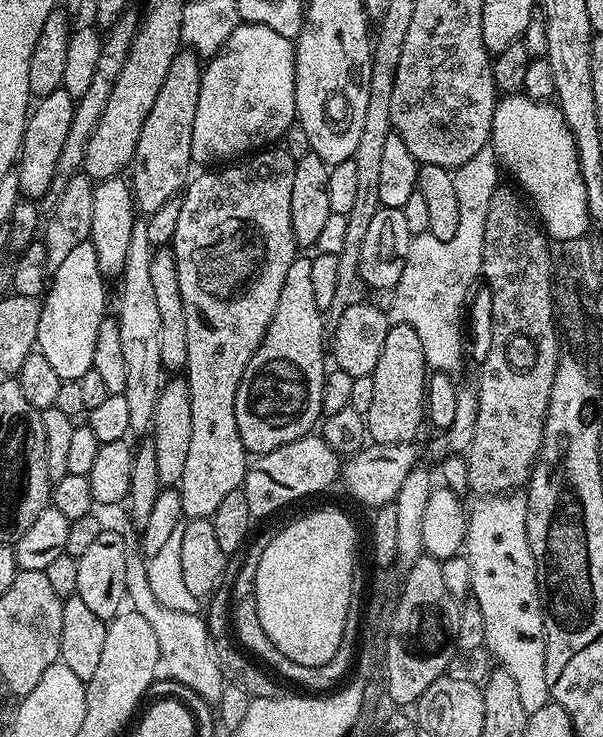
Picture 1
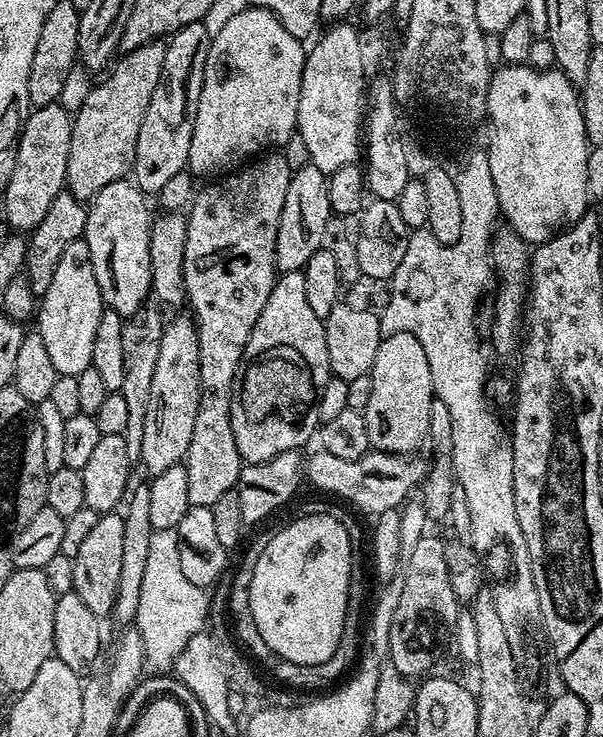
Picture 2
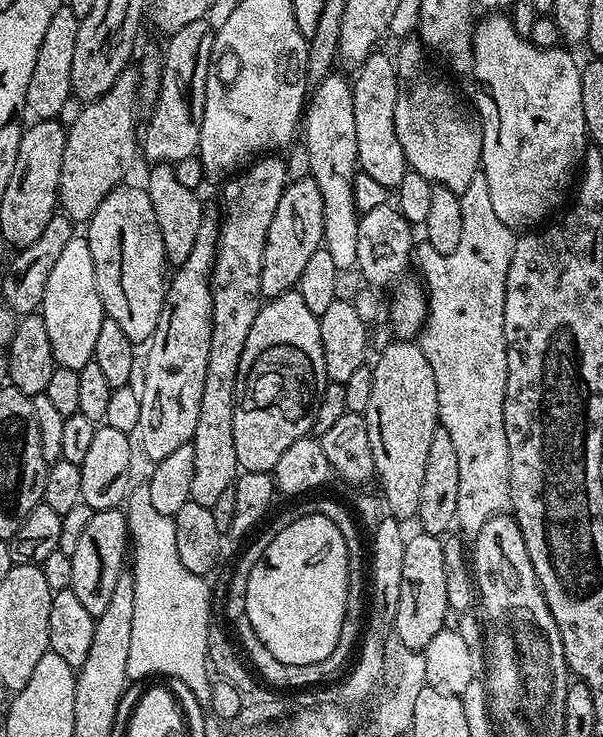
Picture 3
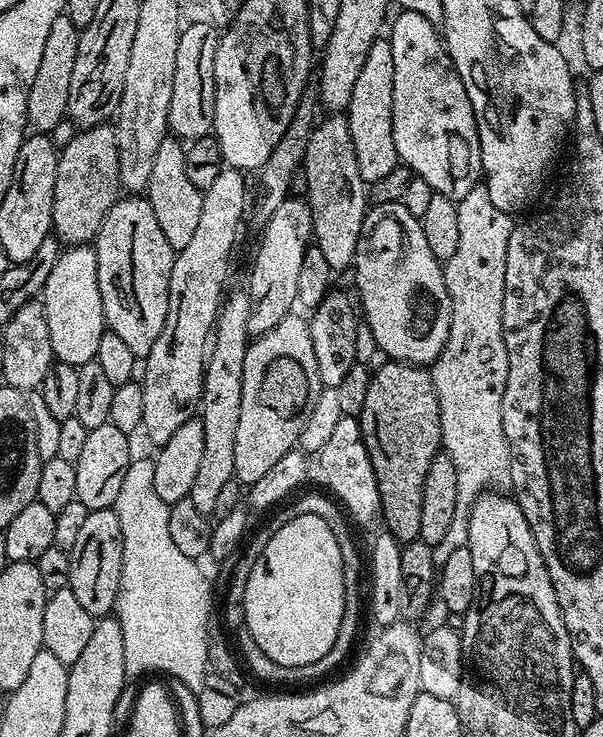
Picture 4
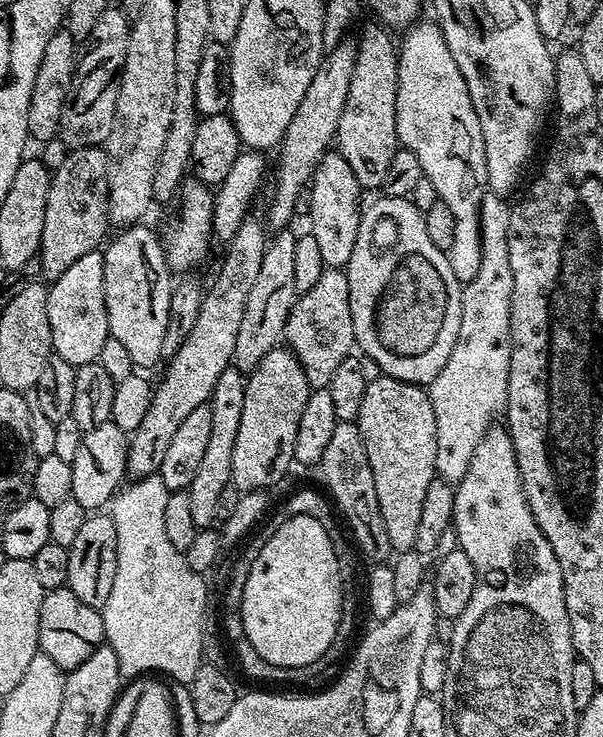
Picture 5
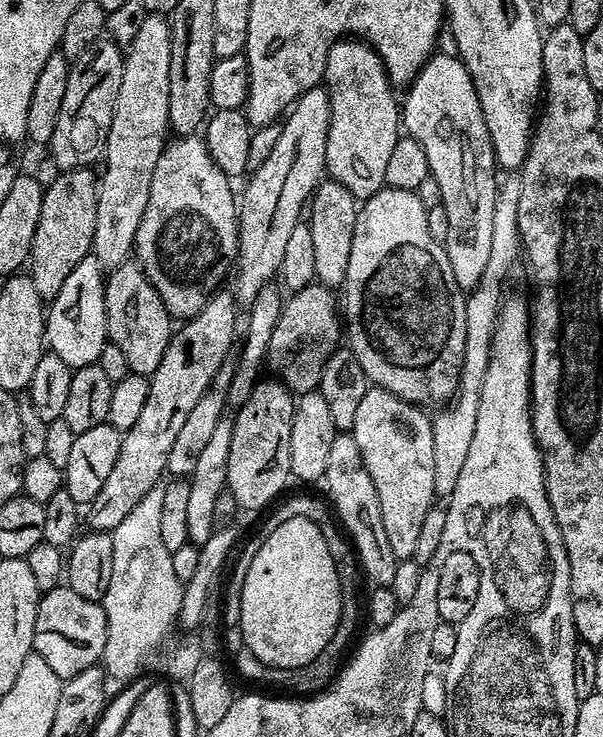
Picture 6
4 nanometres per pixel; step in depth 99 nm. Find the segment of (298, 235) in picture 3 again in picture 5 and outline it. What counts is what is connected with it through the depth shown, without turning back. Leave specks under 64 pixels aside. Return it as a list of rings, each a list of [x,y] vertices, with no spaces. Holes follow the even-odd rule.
[[[280,230],[264,246],[262,266],[258,269],[258,279],[250,289],[250,298],[246,298],[246,310],[242,313],[242,323],[238,338],[234,338],[232,364],[245,374],[252,372],[262,362],[270,350],[274,350],[284,334],[288,315],[296,305],[297,290],[294,286],[294,246],[297,233],[292,230]]]

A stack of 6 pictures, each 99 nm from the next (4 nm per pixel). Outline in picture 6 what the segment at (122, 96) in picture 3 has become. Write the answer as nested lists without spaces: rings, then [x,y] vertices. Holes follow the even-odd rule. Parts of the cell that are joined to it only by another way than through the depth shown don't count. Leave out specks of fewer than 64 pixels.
[[[91,167],[61,171],[52,186],[44,189],[42,214],[38,214],[38,230],[28,255],[26,275],[34,282],[38,294],[46,302],[52,301],[62,290],[62,282],[92,251],[95,232],[95,212],[98,176]]]

